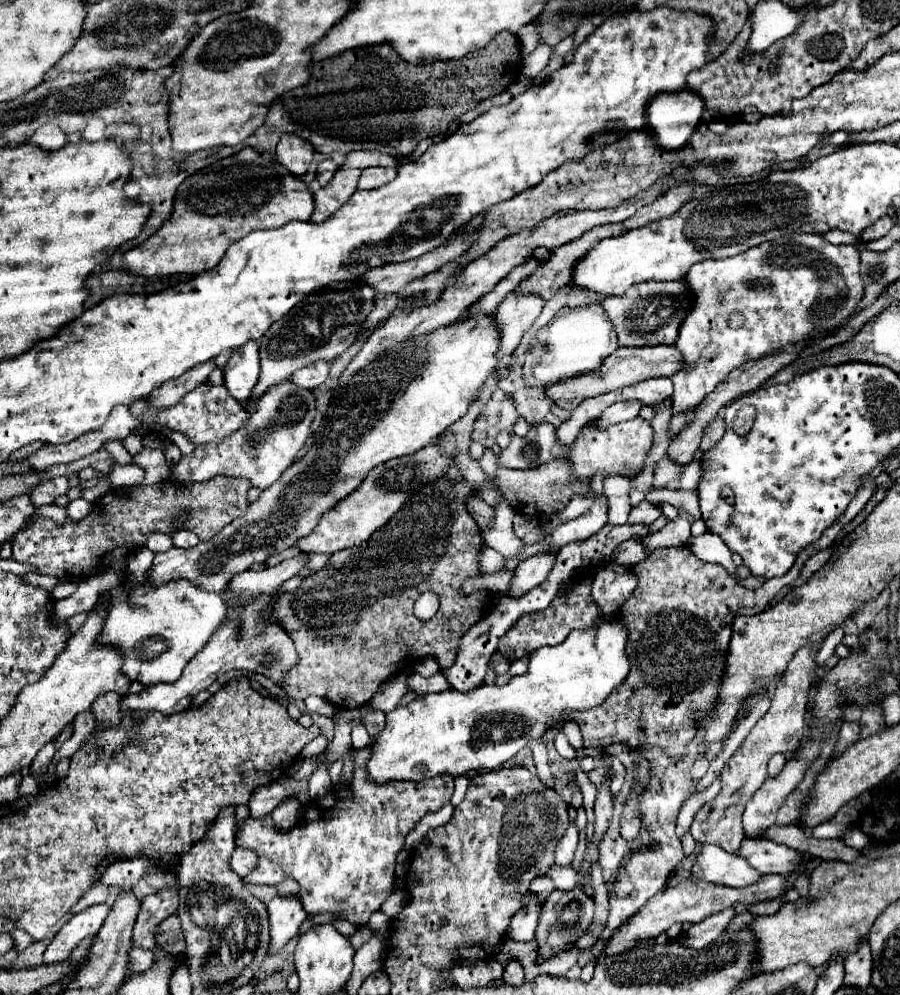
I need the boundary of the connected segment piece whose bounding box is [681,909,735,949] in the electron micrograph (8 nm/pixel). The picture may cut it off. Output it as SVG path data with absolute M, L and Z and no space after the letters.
M725 909L717 915L711 915L707 919L703 919L701 923L691 925L691 929L685 933L687 939L683 939L683 947L691 947L691 949L703 949L709 943L713 943L731 923L731 919L735 917L733 909Z

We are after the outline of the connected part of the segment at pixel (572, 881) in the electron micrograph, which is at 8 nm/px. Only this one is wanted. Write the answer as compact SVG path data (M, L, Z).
M553 865L553 869L549 869L547 877L551 877L555 881L555 887L561 891L573 891L579 887L579 877L571 867L561 869L559 865Z

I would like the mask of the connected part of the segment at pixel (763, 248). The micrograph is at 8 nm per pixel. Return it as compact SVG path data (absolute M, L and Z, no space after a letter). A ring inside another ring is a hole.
M793 235L761 243L741 255L701 261L685 275L689 289L695 293L695 305L685 317L675 347L683 353L685 369L671 377L675 385L671 413L695 409L717 383L721 383L735 367L771 355L787 343L811 339L815 333L829 333L839 327L855 311L863 297L859 275L859 251L851 245L831 245L821 235Z

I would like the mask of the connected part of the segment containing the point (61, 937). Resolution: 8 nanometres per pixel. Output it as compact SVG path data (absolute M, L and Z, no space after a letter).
M101 903L101 905L91 905L81 913L73 915L45 949L45 955L43 955L45 961L47 963L65 961L75 945L79 945L87 937L93 937L99 931L107 913L109 913L109 907Z

